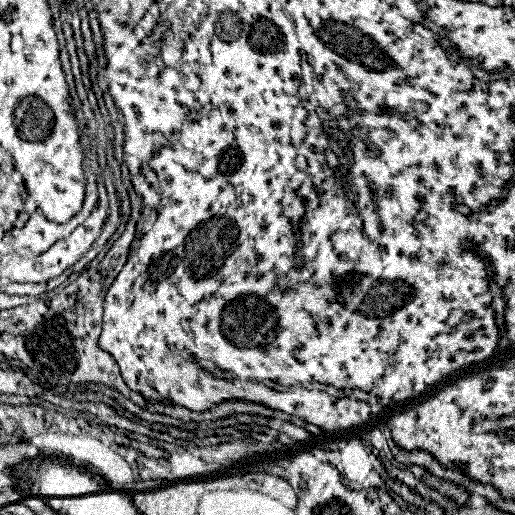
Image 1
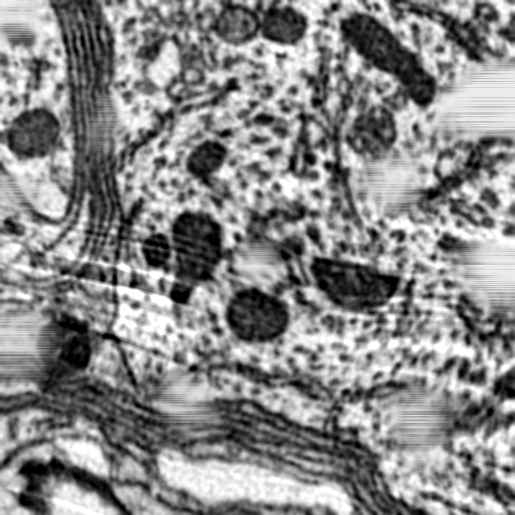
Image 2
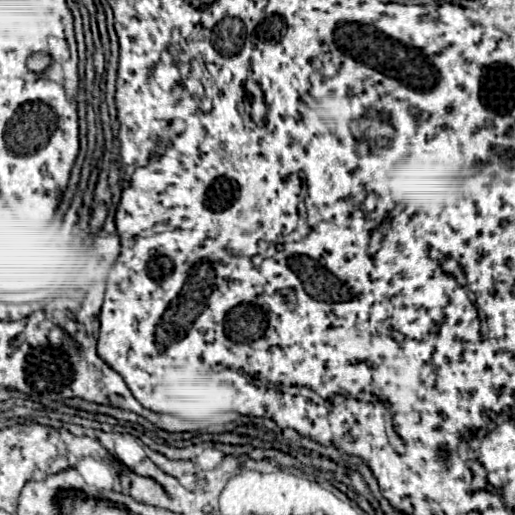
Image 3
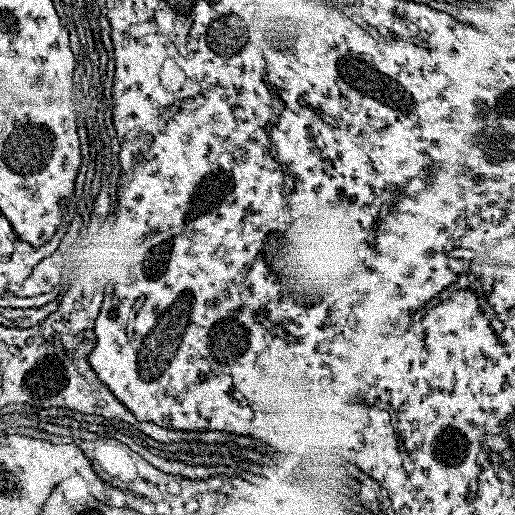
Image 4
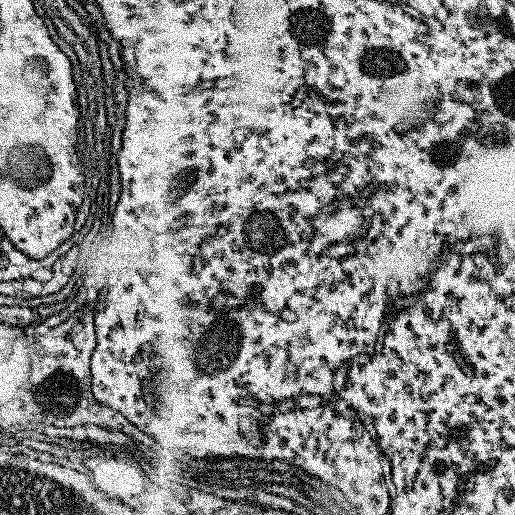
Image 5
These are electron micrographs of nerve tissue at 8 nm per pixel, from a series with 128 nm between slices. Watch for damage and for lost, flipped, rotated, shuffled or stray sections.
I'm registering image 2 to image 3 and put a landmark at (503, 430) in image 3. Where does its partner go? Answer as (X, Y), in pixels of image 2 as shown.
(502, 428)

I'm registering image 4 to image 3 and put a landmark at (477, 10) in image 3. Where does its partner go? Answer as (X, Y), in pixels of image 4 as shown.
(452, 53)

